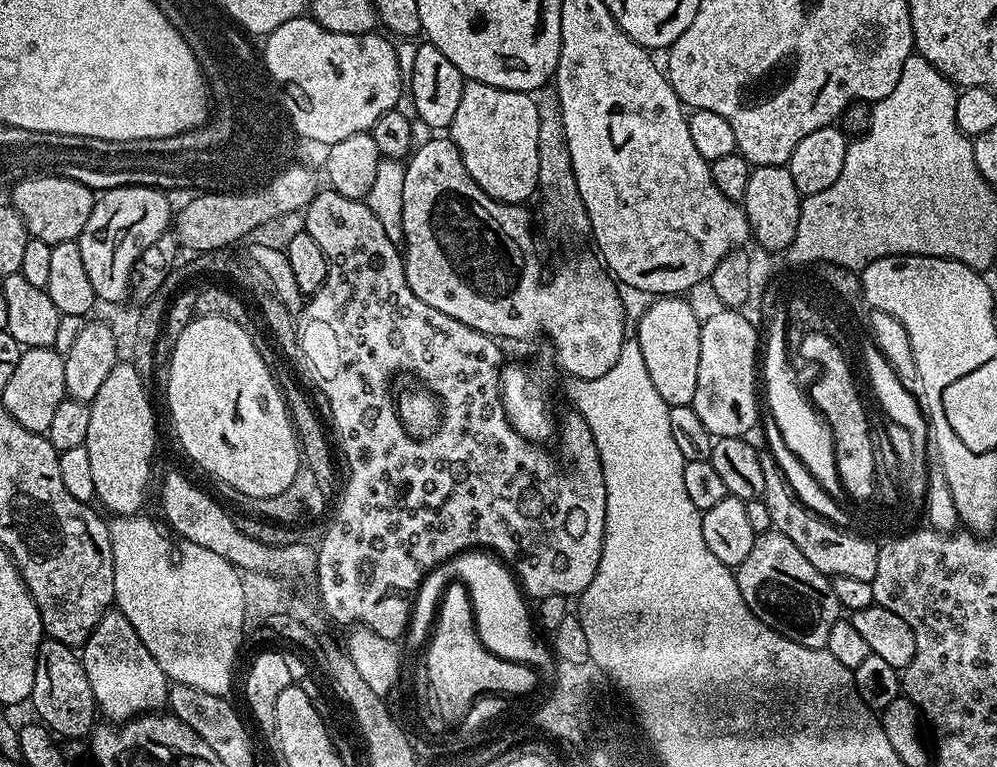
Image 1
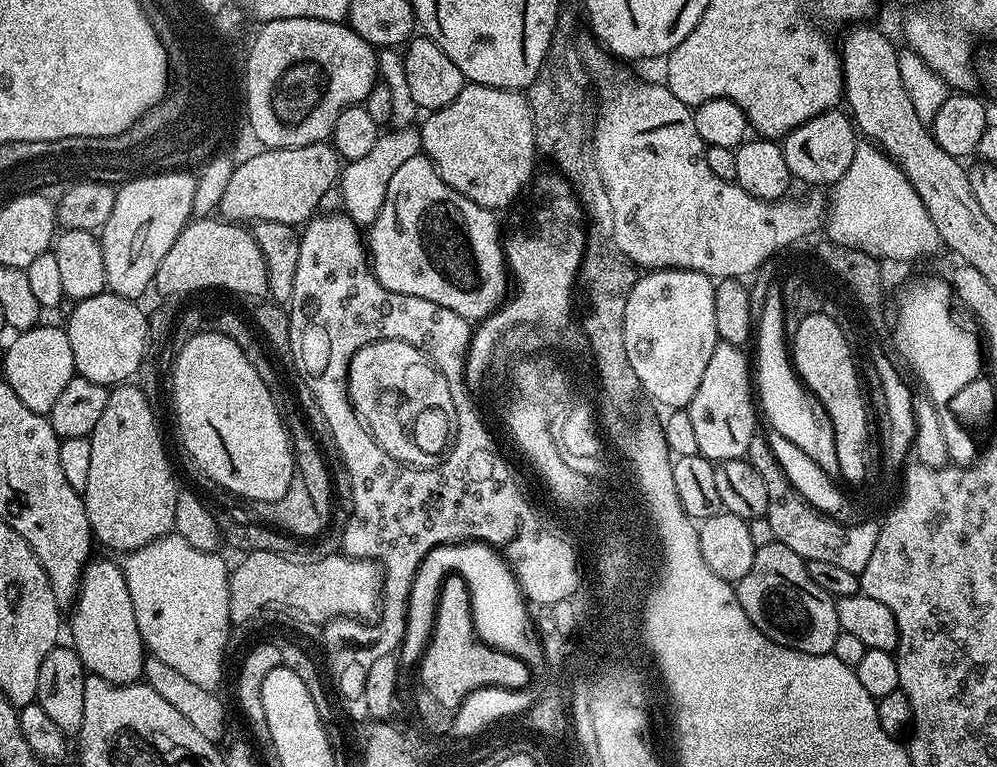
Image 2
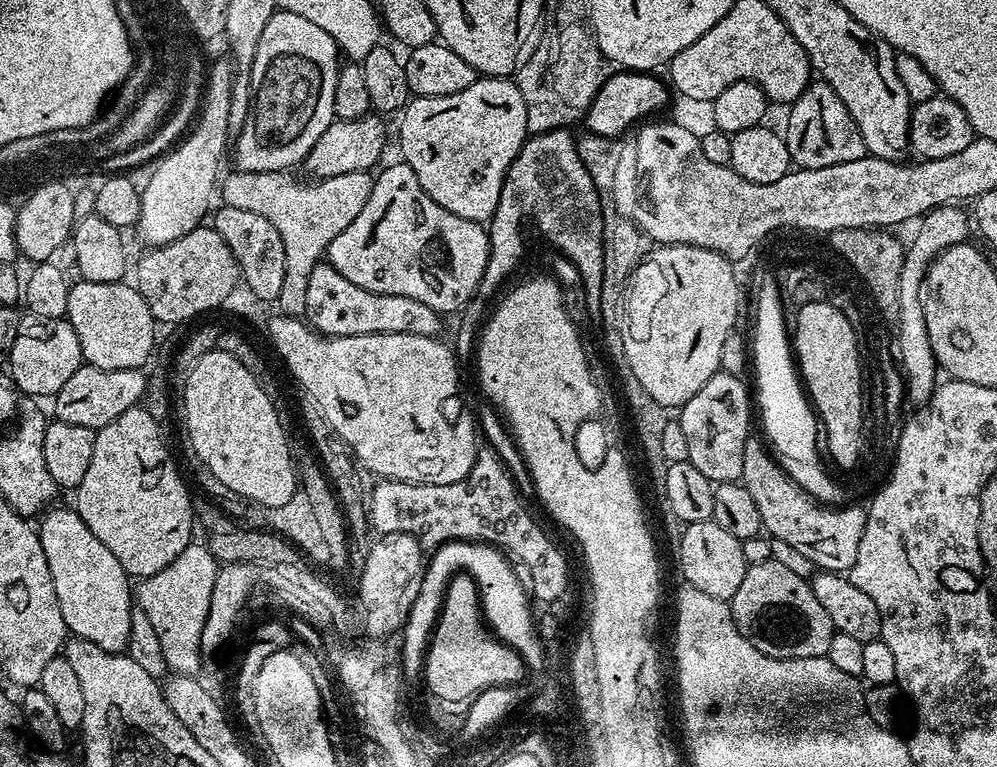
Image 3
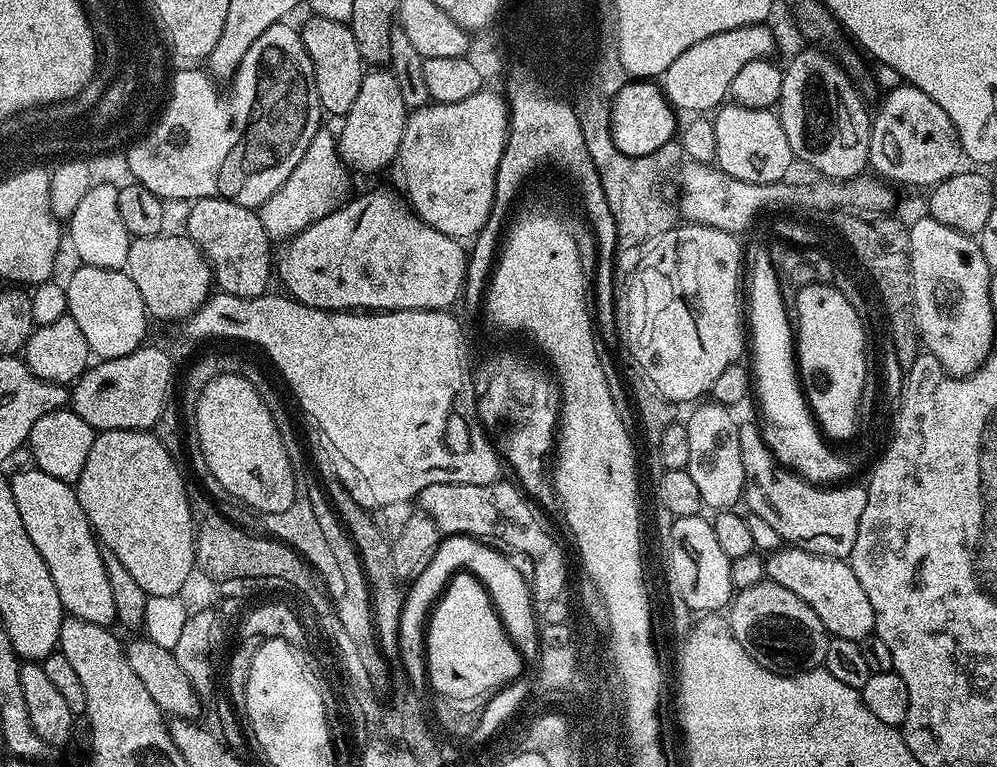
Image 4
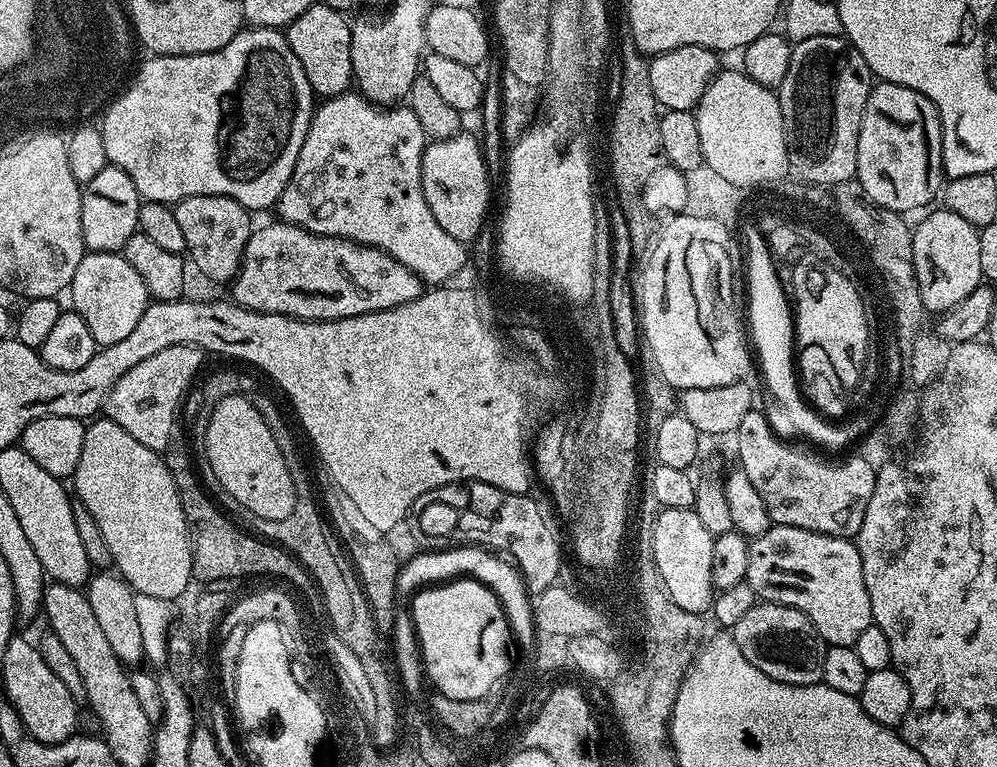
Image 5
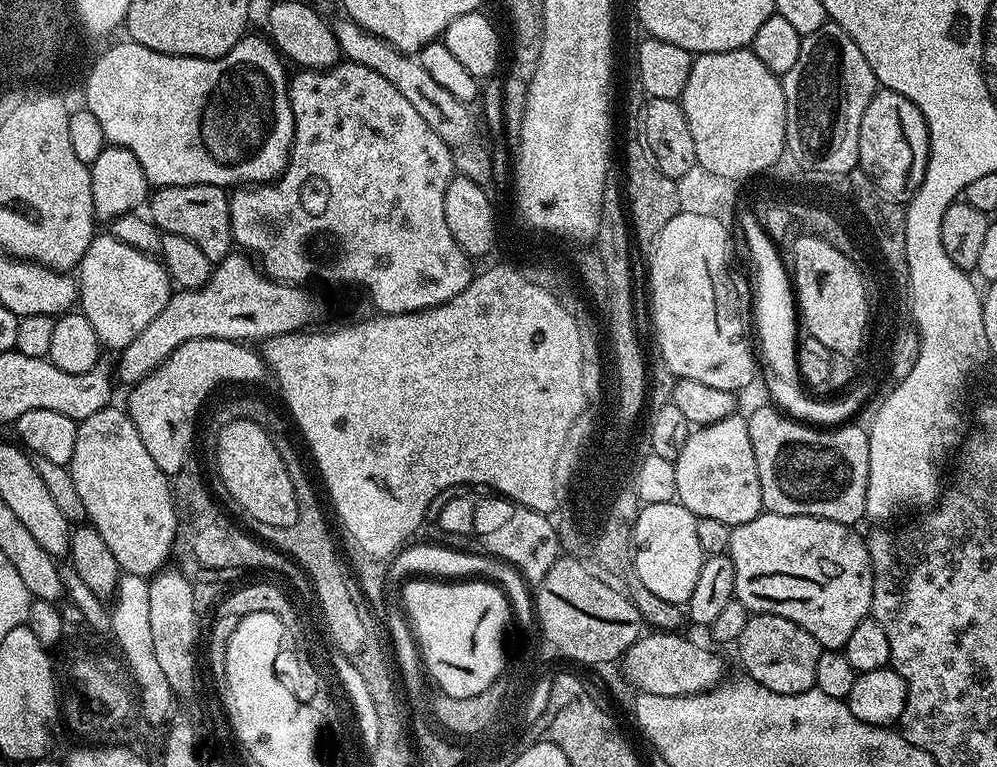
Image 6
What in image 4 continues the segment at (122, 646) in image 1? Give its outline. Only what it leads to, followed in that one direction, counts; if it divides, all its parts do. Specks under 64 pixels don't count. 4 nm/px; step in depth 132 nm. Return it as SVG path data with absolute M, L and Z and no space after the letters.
M27 467L21 472L11 473L10 490L14 494L22 526L26 526L26 534L30 534L30 542L38 546L38 554L42 554L50 570L65 613L86 622L111 625L116 620L116 603L106 578L101 545L78 502L75 487L46 474L41 468Z

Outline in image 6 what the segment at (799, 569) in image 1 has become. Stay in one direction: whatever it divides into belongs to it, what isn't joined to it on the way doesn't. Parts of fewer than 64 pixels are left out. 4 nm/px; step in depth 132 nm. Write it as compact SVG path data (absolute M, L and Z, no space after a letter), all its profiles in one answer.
M765 612L749 615L746 630L742 630L738 641L739 648L743 671L766 686L766 690L774 690L778 694L802 694L815 688L814 670L818 667L822 651L820 643L806 634L802 626L790 622L790 618Z

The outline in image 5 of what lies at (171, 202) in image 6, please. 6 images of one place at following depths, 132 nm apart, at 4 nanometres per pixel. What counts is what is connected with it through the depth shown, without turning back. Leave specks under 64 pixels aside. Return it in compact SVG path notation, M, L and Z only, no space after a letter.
M191 196L177 202L172 213L178 218L178 226L186 238L187 259L196 263L197 270L208 280L235 280L254 227L249 209L229 196Z

